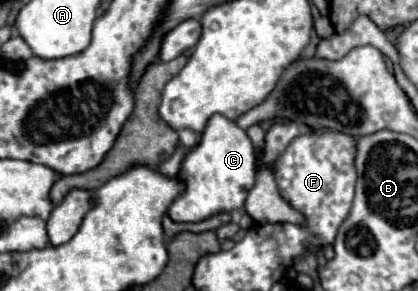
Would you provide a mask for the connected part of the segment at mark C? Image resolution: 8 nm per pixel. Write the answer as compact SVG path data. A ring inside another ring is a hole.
M215 114L207 124L197 148L183 160L179 178L187 184L187 192L173 200L169 216L175 222L201 222L219 212L239 210L255 184L255 150L245 130L235 122Z

